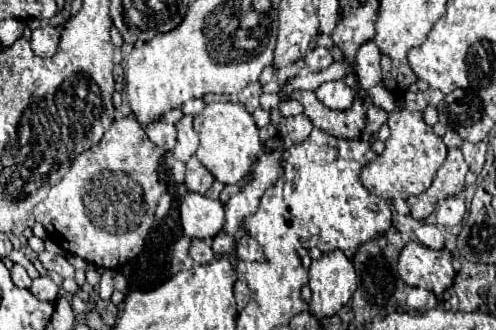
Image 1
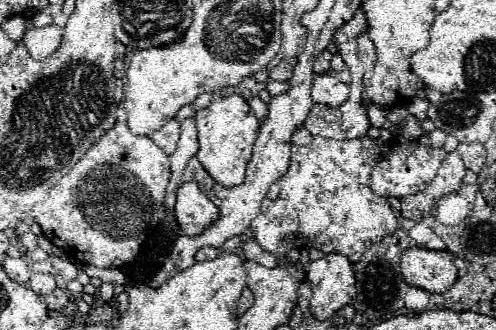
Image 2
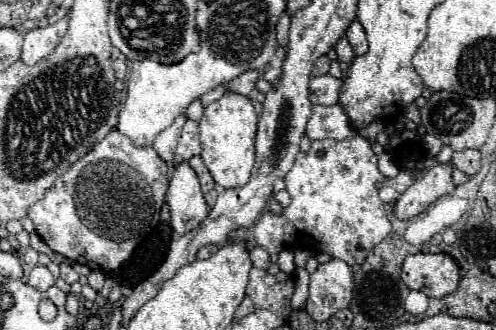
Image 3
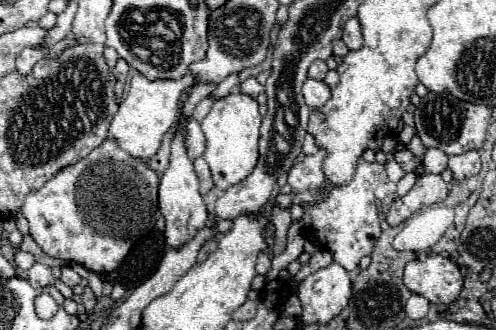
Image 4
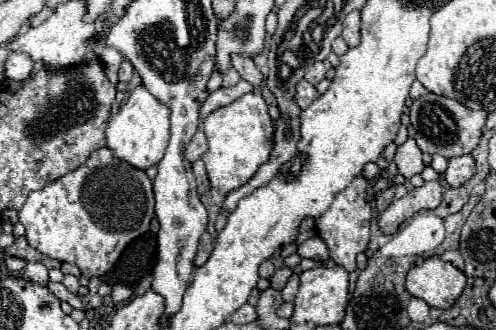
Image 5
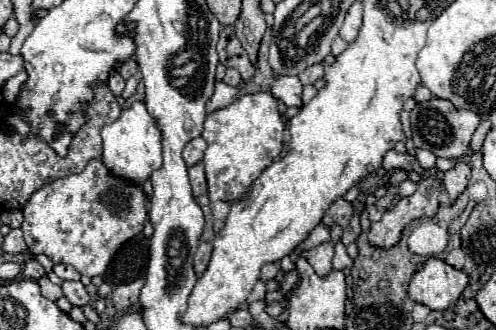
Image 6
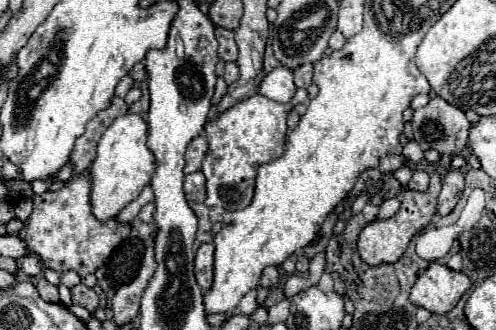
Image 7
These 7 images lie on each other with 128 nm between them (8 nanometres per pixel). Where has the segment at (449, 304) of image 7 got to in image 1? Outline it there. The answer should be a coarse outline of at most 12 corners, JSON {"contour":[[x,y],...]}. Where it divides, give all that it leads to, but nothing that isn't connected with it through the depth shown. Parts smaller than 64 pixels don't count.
{"contour":[[418,242],[400,250],[398,274],[437,296],[454,280],[452,256]]}

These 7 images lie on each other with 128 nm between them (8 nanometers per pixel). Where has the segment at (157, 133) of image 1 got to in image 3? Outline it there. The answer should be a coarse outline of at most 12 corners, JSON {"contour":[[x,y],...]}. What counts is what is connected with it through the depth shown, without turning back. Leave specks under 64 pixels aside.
{"contour":[[186,116],[156,136],[154,148],[170,164]]}

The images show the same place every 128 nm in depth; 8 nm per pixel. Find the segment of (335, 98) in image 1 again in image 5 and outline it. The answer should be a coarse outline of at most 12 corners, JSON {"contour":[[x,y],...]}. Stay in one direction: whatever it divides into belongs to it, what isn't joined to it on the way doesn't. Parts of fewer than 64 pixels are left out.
{"contour":[[302,80],[296,86],[296,104],[308,108],[318,90],[314,84]]}

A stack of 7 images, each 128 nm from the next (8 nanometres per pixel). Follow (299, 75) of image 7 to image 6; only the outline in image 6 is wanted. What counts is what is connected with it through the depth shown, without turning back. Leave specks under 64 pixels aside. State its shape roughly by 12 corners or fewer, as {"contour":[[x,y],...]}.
{"contour":[[322,64],[308,66],[298,78],[300,82],[314,84],[324,76]]}

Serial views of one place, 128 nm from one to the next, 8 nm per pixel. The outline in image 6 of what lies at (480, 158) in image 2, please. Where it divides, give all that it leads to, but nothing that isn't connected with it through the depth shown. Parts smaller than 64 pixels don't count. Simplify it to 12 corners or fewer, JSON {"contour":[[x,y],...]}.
{"contour":[[456,162],[444,174],[444,188],[456,200],[470,182],[470,166]]}

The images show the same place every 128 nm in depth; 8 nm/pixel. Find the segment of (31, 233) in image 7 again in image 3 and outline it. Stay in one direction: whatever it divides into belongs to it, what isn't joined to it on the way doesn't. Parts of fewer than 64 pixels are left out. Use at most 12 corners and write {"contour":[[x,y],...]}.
{"contour":[[110,130],[28,218],[112,272],[158,226],[168,164]]}

